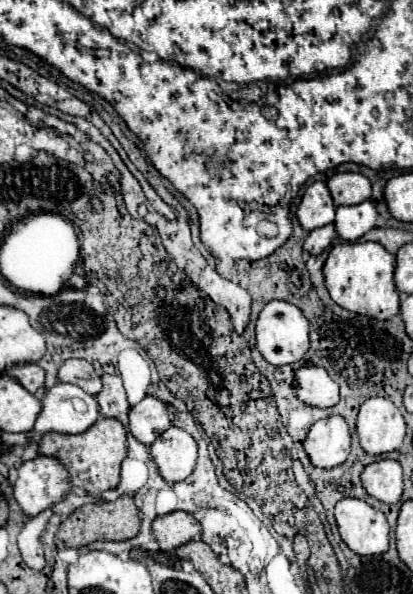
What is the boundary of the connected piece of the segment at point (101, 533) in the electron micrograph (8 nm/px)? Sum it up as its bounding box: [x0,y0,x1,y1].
[55,495,139,549]

